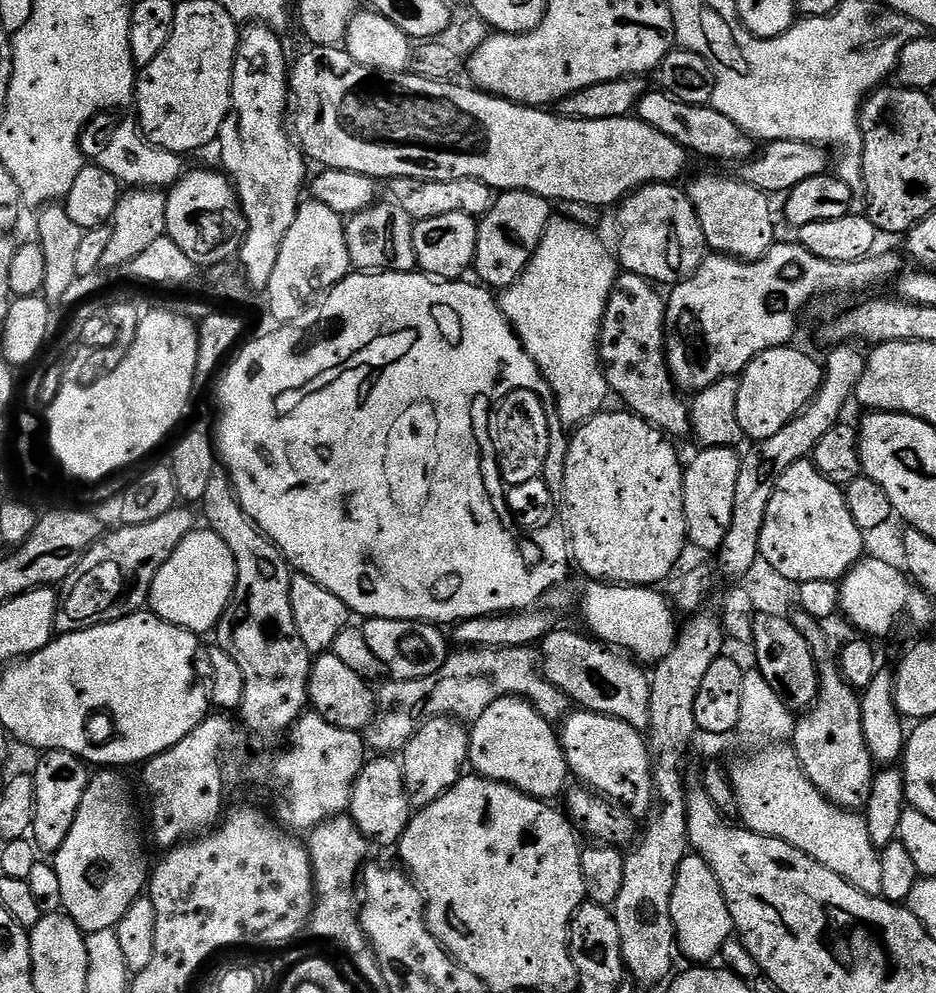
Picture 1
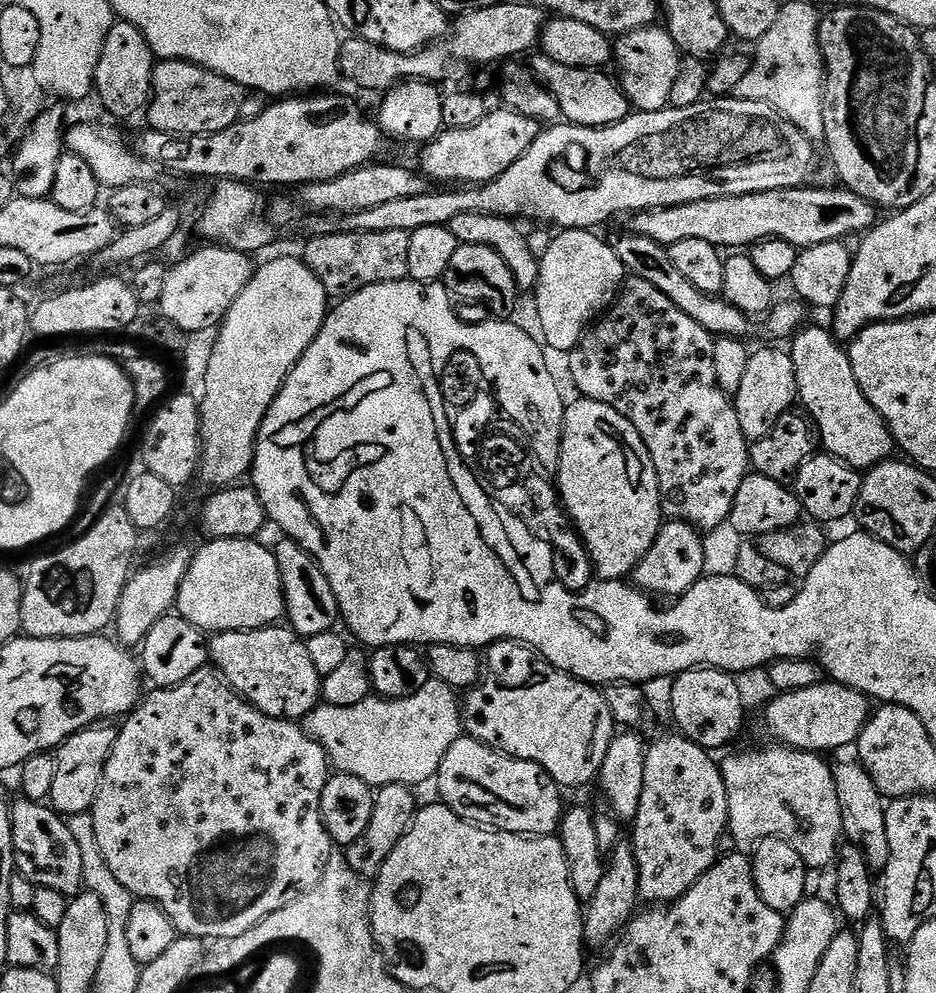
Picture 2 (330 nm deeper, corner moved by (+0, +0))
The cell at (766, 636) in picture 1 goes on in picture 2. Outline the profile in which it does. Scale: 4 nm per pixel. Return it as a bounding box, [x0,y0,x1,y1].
[832,764,890,873]

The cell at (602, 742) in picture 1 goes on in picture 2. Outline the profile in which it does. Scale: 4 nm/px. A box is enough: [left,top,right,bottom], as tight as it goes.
[462,640,618,789]

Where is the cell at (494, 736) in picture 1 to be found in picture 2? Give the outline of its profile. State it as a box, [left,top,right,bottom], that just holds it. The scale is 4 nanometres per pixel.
[434,734,566,836]

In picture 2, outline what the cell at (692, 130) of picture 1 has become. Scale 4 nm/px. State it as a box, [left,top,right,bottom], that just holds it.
[530,54,630,128]

